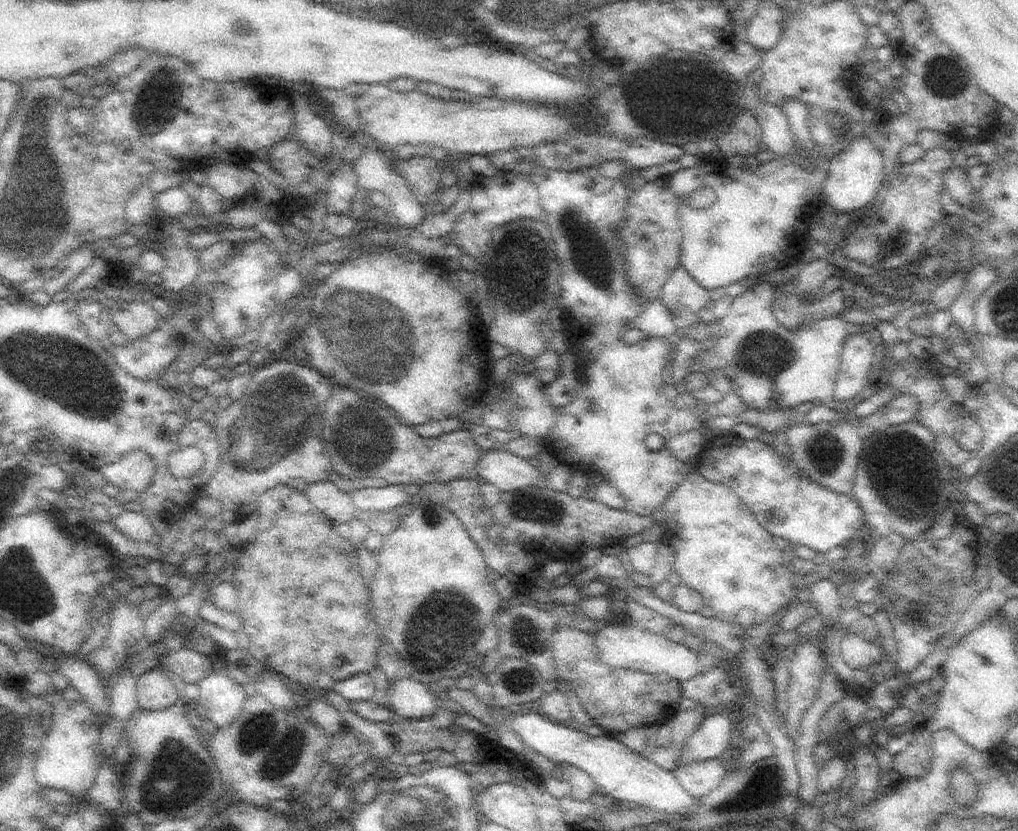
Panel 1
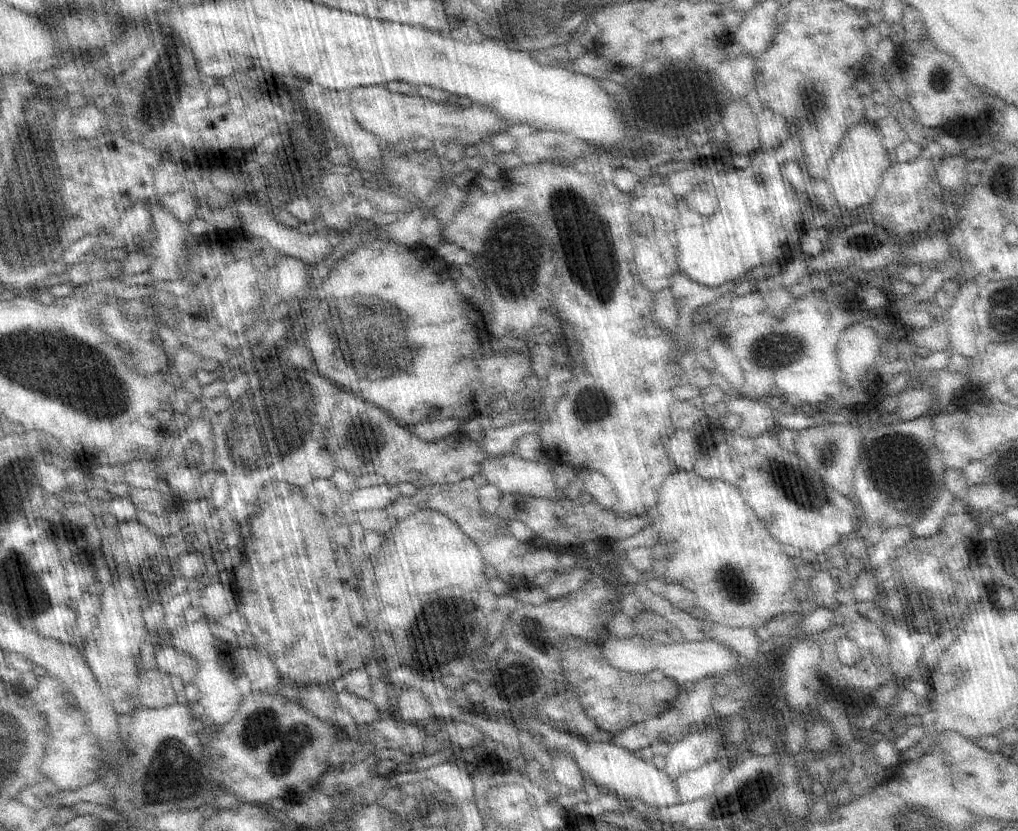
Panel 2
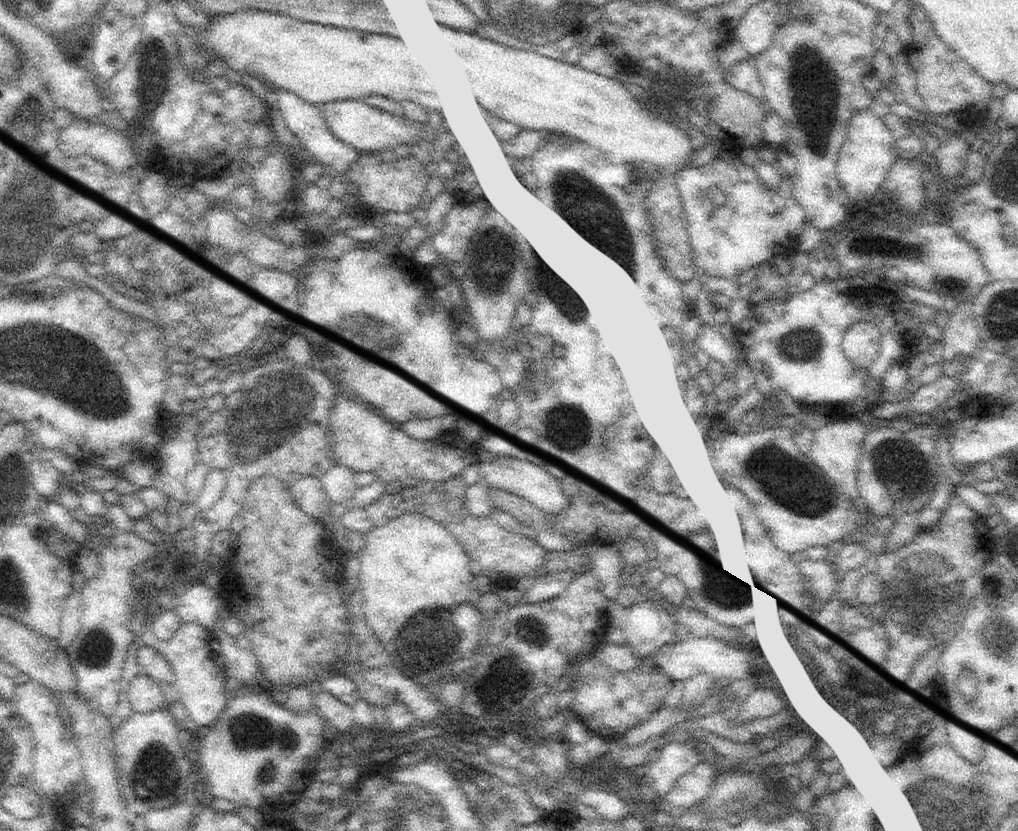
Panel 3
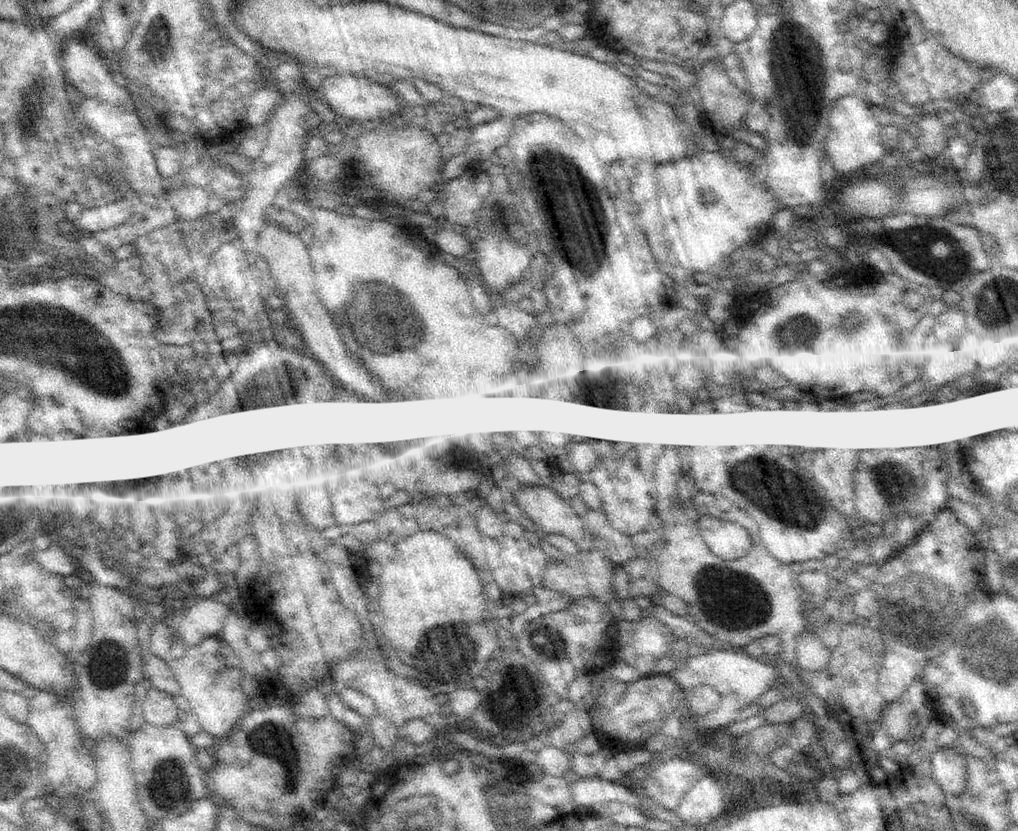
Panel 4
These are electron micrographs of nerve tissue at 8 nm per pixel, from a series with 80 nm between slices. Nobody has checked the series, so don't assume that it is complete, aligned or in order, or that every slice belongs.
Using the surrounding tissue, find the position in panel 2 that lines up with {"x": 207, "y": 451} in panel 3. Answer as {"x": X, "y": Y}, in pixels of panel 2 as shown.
{"x": 213, "y": 452}

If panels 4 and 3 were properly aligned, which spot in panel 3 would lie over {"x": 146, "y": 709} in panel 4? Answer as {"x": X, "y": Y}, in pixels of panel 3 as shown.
{"x": 129, "y": 695}

